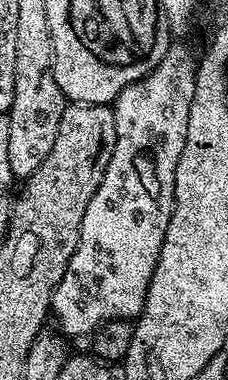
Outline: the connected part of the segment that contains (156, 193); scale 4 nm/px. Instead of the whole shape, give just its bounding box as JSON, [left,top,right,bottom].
[50,45,196,335]

